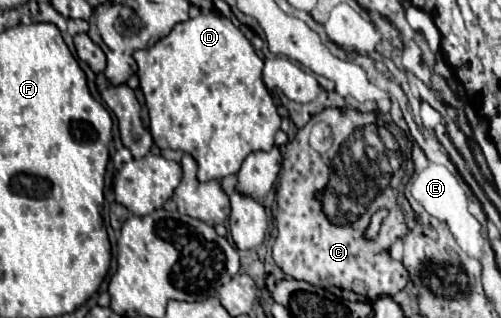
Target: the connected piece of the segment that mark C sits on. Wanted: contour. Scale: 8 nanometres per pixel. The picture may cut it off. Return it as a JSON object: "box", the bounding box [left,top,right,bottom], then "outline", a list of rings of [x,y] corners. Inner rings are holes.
{"box":[273,108,415,302],"outline":[[[327,108],[313,116],[295,136],[293,142],[289,142],[285,148],[283,148],[283,172],[279,176],[279,186],[277,186],[277,240],[273,244],[273,260],[275,264],[291,278],[295,280],[305,280],[313,286],[321,286],[345,300],[359,300],[359,302],[375,302],[377,298],[381,296],[395,296],[397,292],[401,292],[405,288],[405,284],[409,282],[409,274],[407,270],[403,268],[401,262],[393,260],[391,254],[389,254],[389,248],[395,244],[395,240],[399,236],[405,236],[413,226],[415,226],[415,218],[413,218],[413,210],[411,206],[407,204],[405,196],[403,196],[403,184],[399,178],[395,178],[389,188],[385,192],[379,194],[379,198],[375,198],[375,202],[371,204],[368,210],[353,224],[349,226],[335,226],[331,224],[323,210],[321,210],[321,202],[315,198],[317,192],[321,192],[327,184],[327,178],[331,174],[331,168],[329,168],[329,162],[331,158],[338,153],[341,142],[349,138],[349,134],[354,131],[354,128],[366,126],[372,123],[376,123],[377,116],[375,113],[362,113],[350,108]],[[377,210],[389,210],[389,216],[381,222],[381,230],[377,234],[377,238],[369,240],[365,238],[365,230],[369,228],[369,220],[371,216],[377,212]]]}

